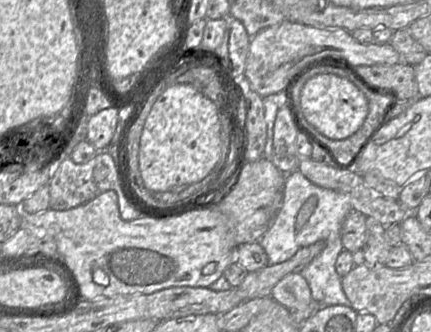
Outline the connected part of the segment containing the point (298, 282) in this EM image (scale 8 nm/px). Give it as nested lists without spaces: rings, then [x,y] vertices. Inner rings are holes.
[[[291,273],[283,277],[273,287],[271,297],[290,311],[305,310],[312,302],[310,287],[301,273]]]

